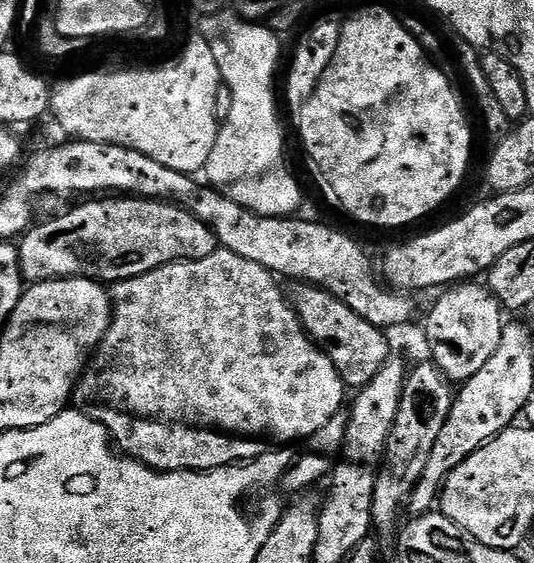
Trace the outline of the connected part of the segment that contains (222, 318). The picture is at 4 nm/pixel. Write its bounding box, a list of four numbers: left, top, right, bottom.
[74,248,345,472]

